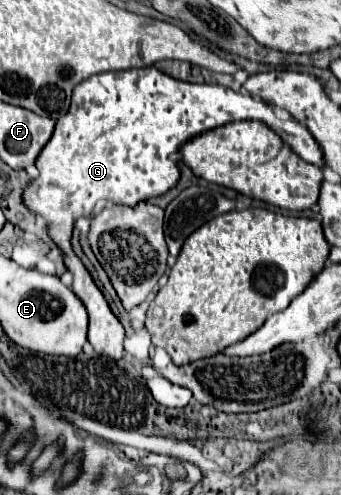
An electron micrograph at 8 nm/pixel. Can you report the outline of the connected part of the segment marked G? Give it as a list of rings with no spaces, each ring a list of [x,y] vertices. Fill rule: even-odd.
[[[144,67],[98,73],[74,89],[68,113],[56,121],[48,147],[36,159],[40,177],[26,187],[24,203],[30,211],[46,219],[48,233],[66,255],[66,267],[74,275],[72,289],[88,309],[88,341],[98,355],[122,359],[124,327],[110,311],[86,267],[72,253],[70,233],[74,219],[88,217],[100,199],[136,205],[138,201],[166,193],[180,177],[176,161],[168,157],[194,135],[240,119],[266,123],[298,157],[318,167],[324,165],[318,143],[302,123],[292,119],[282,121],[276,117],[272,105],[224,85],[184,83],[160,73],[156,67]]]

